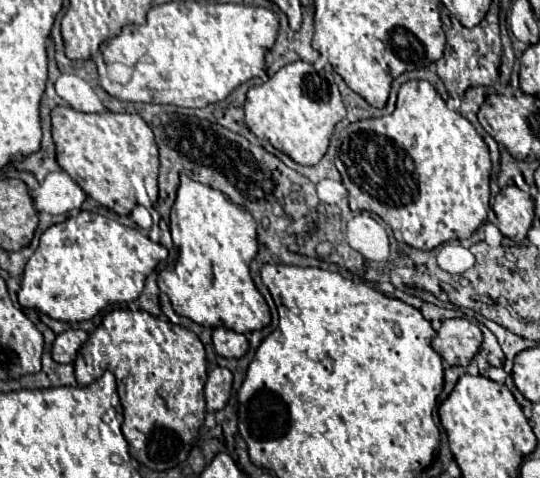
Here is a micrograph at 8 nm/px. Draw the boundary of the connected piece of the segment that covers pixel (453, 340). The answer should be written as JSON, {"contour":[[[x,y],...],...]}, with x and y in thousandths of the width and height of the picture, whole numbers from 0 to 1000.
{"contour":[[[826,667],[800,713],[800,730],[830,759],[863,768],[893,718],[889,688],[863,667]]]}

